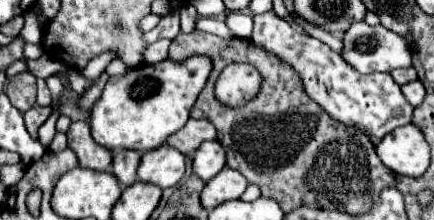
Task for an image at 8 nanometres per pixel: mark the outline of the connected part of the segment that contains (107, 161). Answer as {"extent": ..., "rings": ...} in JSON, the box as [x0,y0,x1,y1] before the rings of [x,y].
{"extent":[67,121,111,171],"rings":[[[87,121],[71,123],[67,135],[67,147],[77,155],[79,167],[93,171],[109,171],[111,169],[111,151],[97,145],[91,137],[91,129]]]}

